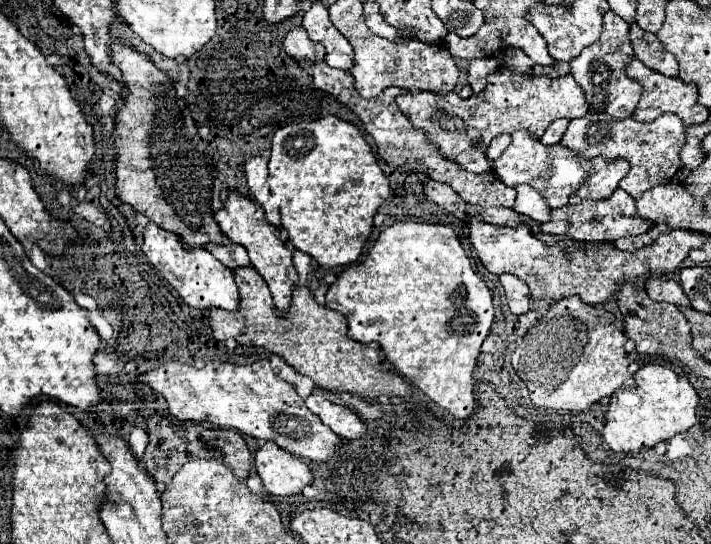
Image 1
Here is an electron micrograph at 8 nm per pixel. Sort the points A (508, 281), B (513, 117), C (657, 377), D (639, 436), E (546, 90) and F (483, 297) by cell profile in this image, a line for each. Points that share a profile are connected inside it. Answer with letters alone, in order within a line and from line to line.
A
B E
C D
F

